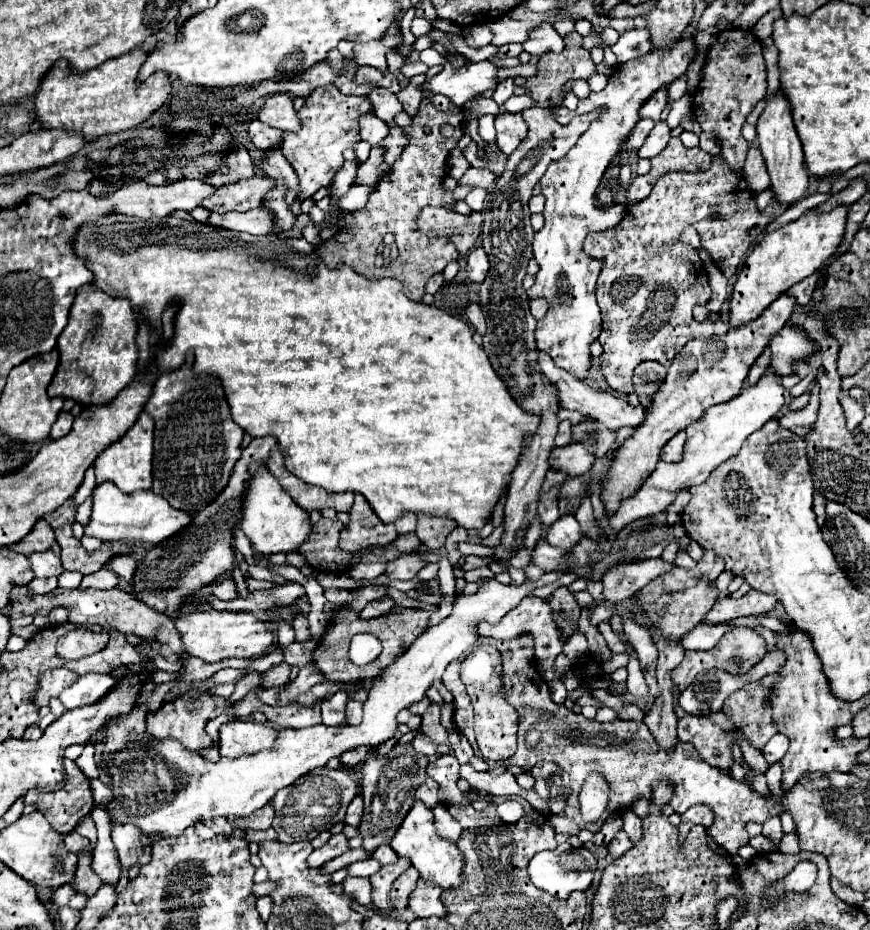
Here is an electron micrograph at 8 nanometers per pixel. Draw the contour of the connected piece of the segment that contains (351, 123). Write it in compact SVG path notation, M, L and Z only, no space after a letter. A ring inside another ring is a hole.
M326 84L316 88L308 98L306 104L300 108L298 118L302 118L302 130L294 134L286 134L282 142L282 154L294 168L300 180L298 196L302 200L312 198L312 194L322 188L330 186L336 172L342 168L342 152L346 148L354 148L358 138L358 118L362 114L372 114L374 108L368 96L344 96L334 84Z

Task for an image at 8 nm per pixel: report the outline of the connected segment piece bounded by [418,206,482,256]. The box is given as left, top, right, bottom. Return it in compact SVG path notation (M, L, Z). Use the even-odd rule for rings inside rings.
M426 206L418 214L418 228L424 234L434 234L434 236L442 234L448 238L458 236L458 250L462 256L466 256L476 244L480 236L480 226L482 226L480 212L470 212L464 216L454 210Z

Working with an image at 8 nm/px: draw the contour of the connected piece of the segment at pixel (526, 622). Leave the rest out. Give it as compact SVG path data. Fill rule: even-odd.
M526 596L522 598L522 602L510 610L498 624L490 626L490 624L482 624L480 626L480 636L492 636L498 640L510 640L516 638L520 634L532 634L534 636L534 644L536 644L536 668L544 678L552 678L554 674L554 660L556 656L562 652L562 644L566 642L562 636L562 630L554 618L554 612L550 608L550 604L544 598L538 596Z

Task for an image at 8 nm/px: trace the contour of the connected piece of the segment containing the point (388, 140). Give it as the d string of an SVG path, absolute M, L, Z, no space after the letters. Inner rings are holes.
M391 124L390 134L380 142L380 144L386 148L384 162L386 162L388 166L392 166L392 164L400 158L400 154L402 154L404 148L406 148L406 142L408 142L408 136L404 136L402 128L396 124Z

